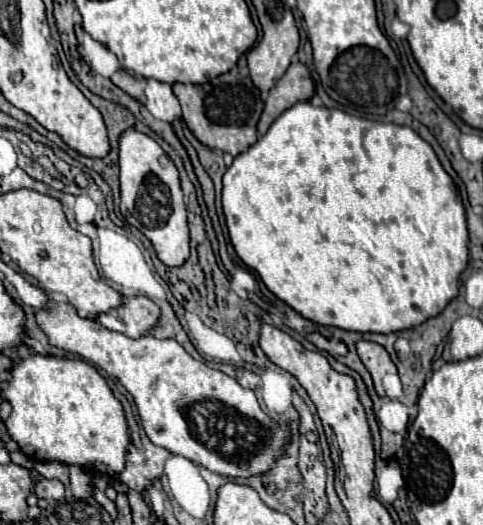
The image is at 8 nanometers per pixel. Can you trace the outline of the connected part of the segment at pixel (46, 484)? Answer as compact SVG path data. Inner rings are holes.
M41 478L35 484L35 494L37 494L37 498L45 498L45 500L59 500L65 494L65 486L59 480Z

